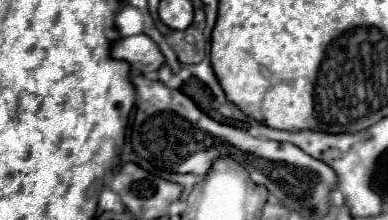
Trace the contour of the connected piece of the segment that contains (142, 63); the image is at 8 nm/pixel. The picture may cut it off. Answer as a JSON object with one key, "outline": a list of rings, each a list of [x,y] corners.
{"outline":[[[146,34],[116,40],[112,46],[112,58],[126,60],[132,66],[132,70],[138,70],[142,74],[158,72],[160,66],[164,64],[162,52],[154,44],[154,40]]]}

